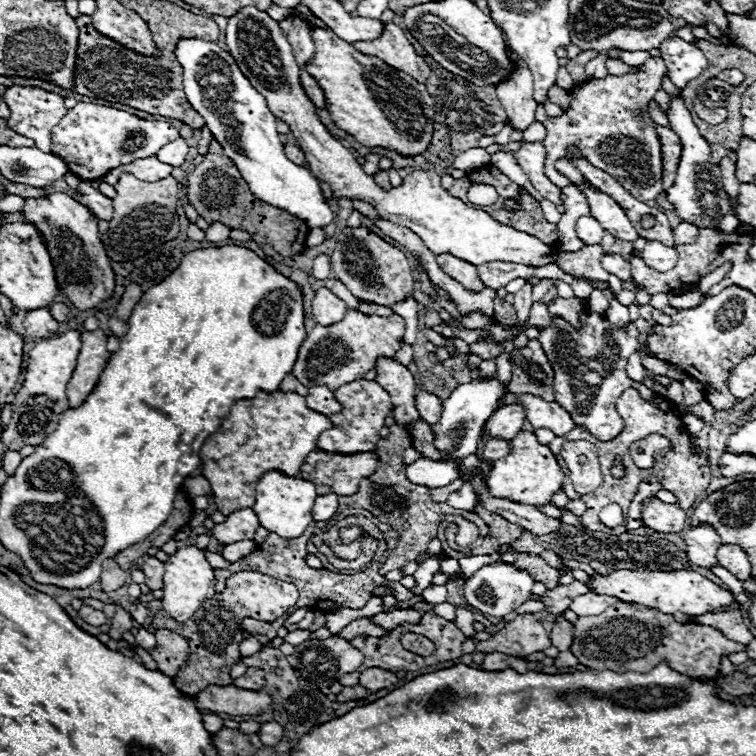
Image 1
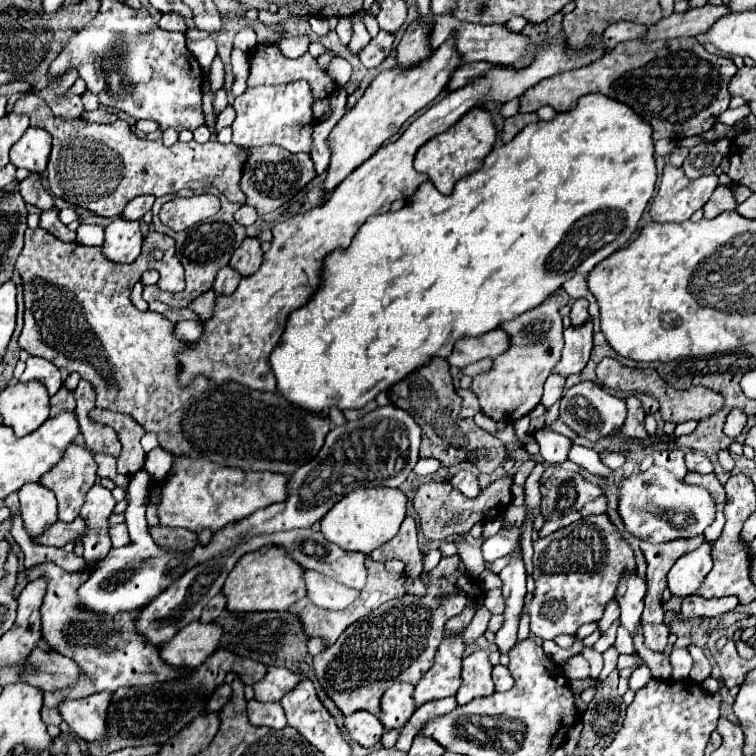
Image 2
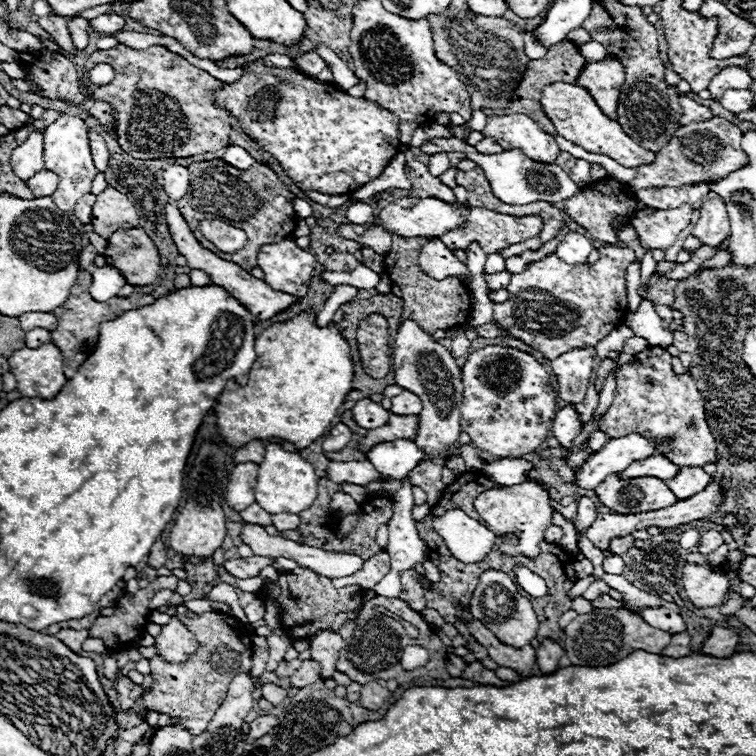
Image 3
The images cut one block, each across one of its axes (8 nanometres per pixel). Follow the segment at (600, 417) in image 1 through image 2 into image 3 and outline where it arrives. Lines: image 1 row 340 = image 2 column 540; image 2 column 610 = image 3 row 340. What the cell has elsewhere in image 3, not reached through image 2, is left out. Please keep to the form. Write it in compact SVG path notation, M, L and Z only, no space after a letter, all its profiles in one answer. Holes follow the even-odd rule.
M602 246L598 248L600 260L592 266L582 264L582 266L570 266L556 258L554 254L528 264L520 274L512 274L510 284L506 286L508 298L506 302L494 304L494 320L500 322L510 336L516 336L542 352L548 360L558 358L558 354L564 354L570 348L578 346L596 346L604 336L608 336L618 324L624 322L626 310L628 310L628 300L626 300L626 268L630 262L636 260L634 252L628 248L618 248L618 246Z

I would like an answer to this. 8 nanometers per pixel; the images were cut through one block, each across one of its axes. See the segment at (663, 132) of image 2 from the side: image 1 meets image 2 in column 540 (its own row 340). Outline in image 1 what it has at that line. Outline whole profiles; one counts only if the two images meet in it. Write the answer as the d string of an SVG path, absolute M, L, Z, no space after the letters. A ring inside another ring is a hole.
M102 330L84 332L76 370L70 378L70 386L66 388L66 396L72 408L80 406L88 398L108 358L110 358L110 352L106 350L106 334Z

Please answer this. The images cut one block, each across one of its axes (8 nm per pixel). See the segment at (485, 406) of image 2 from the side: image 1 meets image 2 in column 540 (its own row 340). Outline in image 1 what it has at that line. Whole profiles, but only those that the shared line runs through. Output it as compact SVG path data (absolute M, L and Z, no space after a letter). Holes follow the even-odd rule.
M346 310L342 322L330 324L330 326L314 326L314 330L306 336L302 342L302 348L298 350L298 358L294 362L294 376L308 388L326 384L330 390L336 390L342 384L354 382L362 378L364 372L374 368L376 358L382 356L394 356L398 350L396 342L404 334L404 320L400 316L372 316L364 314L360 310Z

